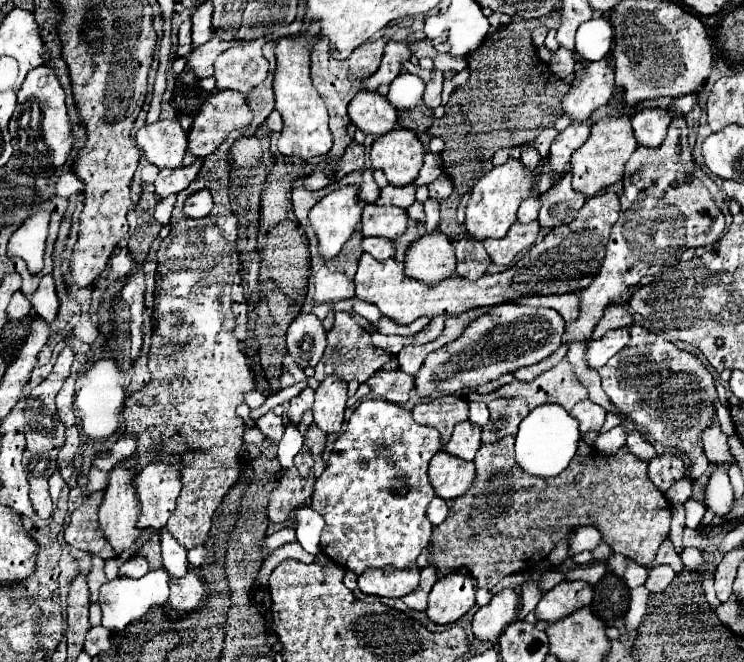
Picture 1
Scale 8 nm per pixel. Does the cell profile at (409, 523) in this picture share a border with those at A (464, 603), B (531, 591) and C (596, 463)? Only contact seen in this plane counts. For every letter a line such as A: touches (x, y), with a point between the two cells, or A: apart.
A: apart
B: apart
C: touches (430, 537)

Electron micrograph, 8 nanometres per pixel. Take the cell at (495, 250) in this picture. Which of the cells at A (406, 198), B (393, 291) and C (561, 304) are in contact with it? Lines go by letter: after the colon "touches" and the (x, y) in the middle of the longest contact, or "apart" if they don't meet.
A: apart
B: touches (531, 246)
C: apart

